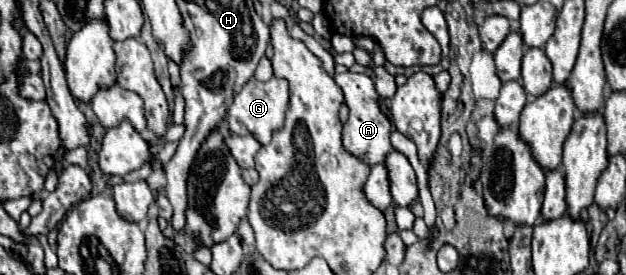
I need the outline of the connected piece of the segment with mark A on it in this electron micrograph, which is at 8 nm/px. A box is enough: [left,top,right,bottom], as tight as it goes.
[334,71,394,165]

